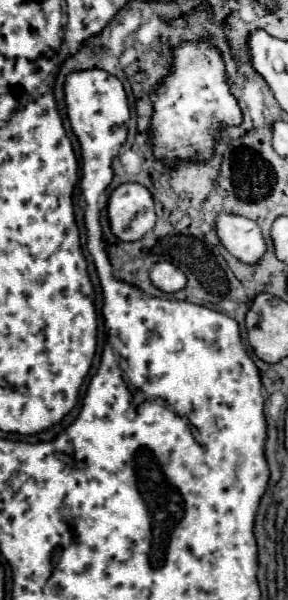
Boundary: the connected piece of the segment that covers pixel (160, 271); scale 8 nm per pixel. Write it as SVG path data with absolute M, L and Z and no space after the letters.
M167 261L157 263L149 277L151 277L151 283L157 289L161 289L163 293L175 293L175 291L183 289L185 283L187 283L185 273L181 273L181 269L177 269L175 265L171 265Z

